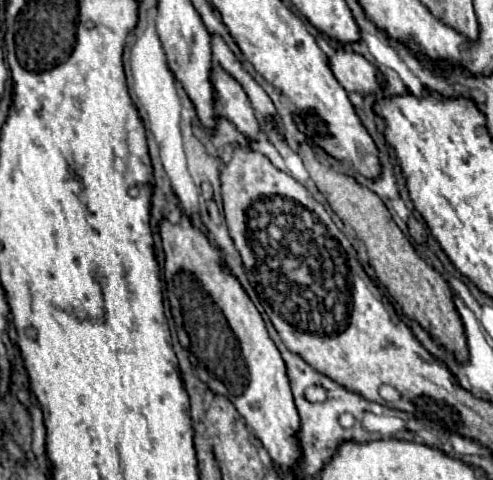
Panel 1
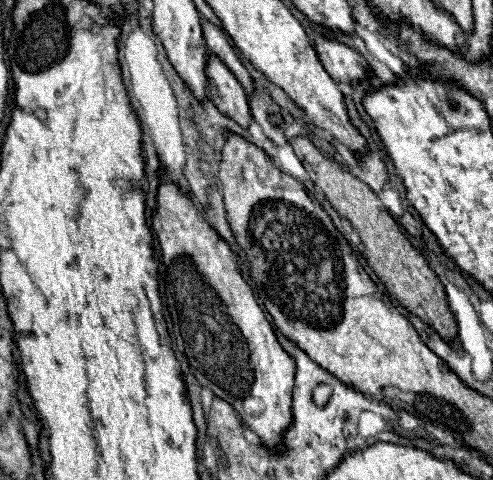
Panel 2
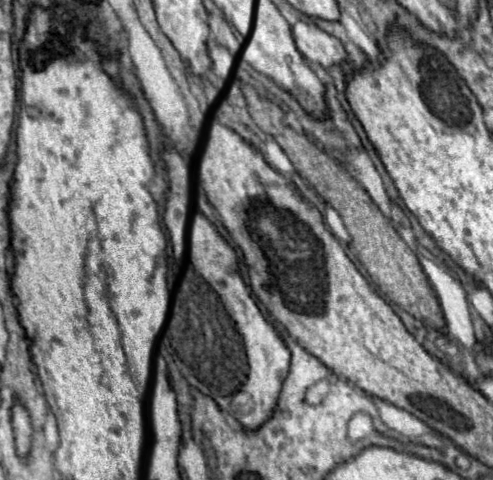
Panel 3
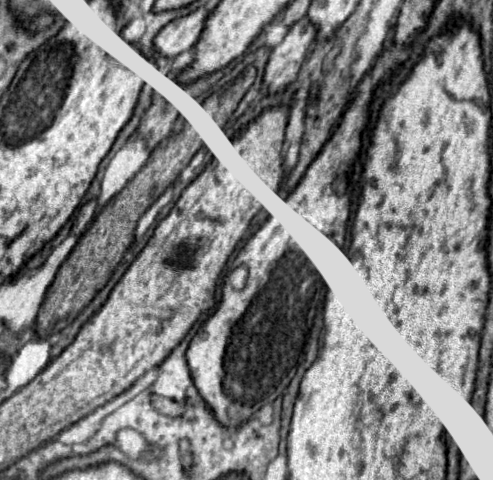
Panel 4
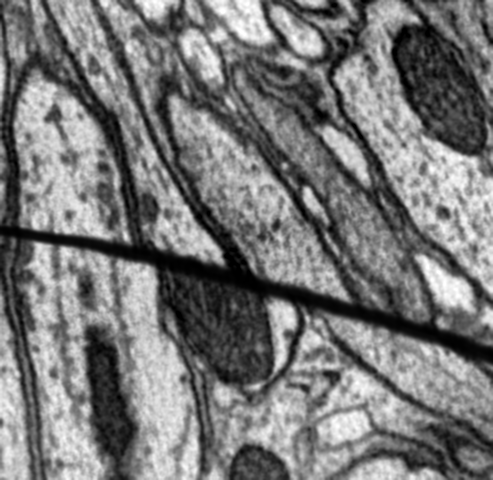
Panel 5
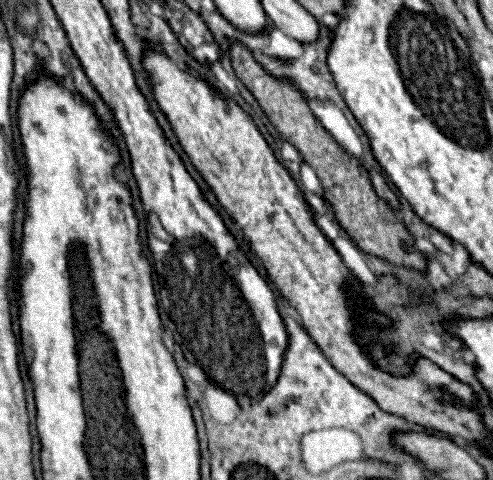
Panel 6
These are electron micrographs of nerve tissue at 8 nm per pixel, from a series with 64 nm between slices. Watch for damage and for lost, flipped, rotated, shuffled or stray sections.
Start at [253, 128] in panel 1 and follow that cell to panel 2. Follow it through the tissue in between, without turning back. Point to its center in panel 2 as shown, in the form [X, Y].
[225, 89]

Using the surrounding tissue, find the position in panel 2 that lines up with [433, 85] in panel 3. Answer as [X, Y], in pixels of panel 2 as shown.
[442, 87]

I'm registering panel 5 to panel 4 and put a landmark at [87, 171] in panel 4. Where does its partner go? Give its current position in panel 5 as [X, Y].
[394, 171]

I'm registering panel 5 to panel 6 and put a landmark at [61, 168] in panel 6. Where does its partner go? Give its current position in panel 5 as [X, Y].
[58, 181]

